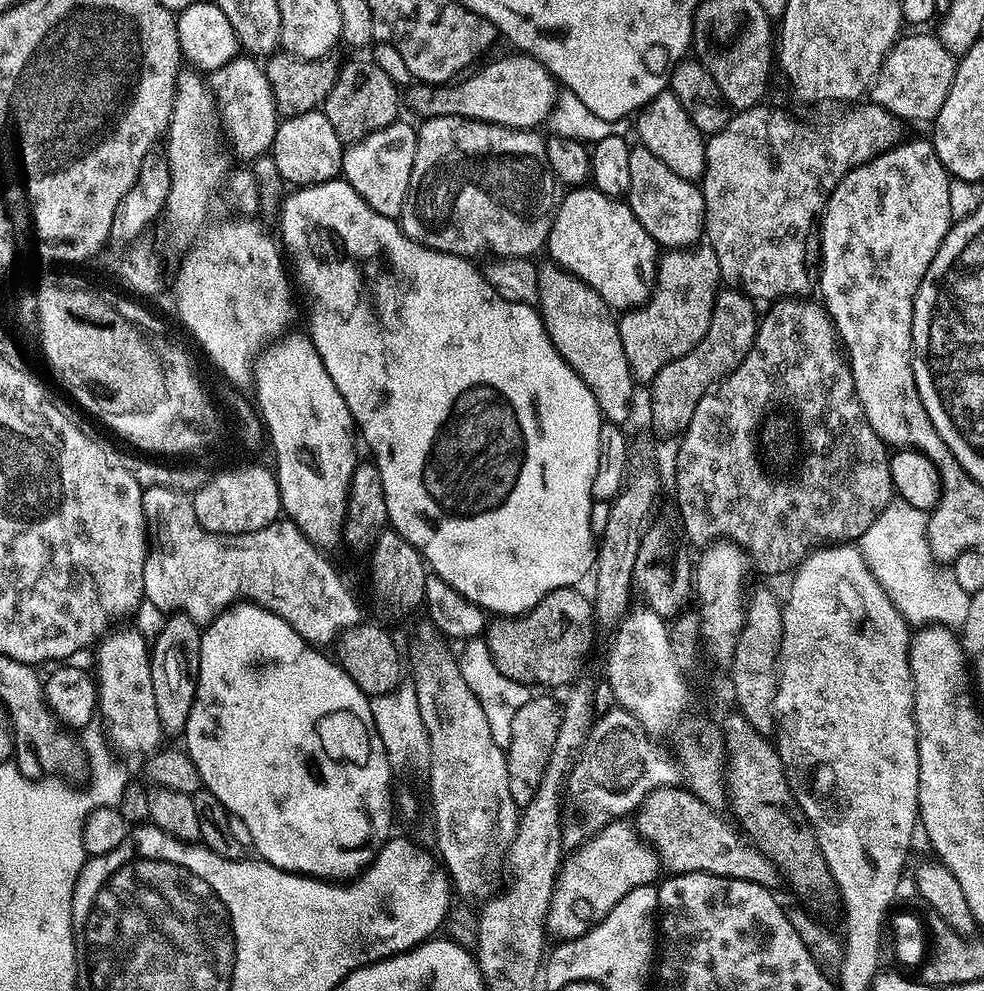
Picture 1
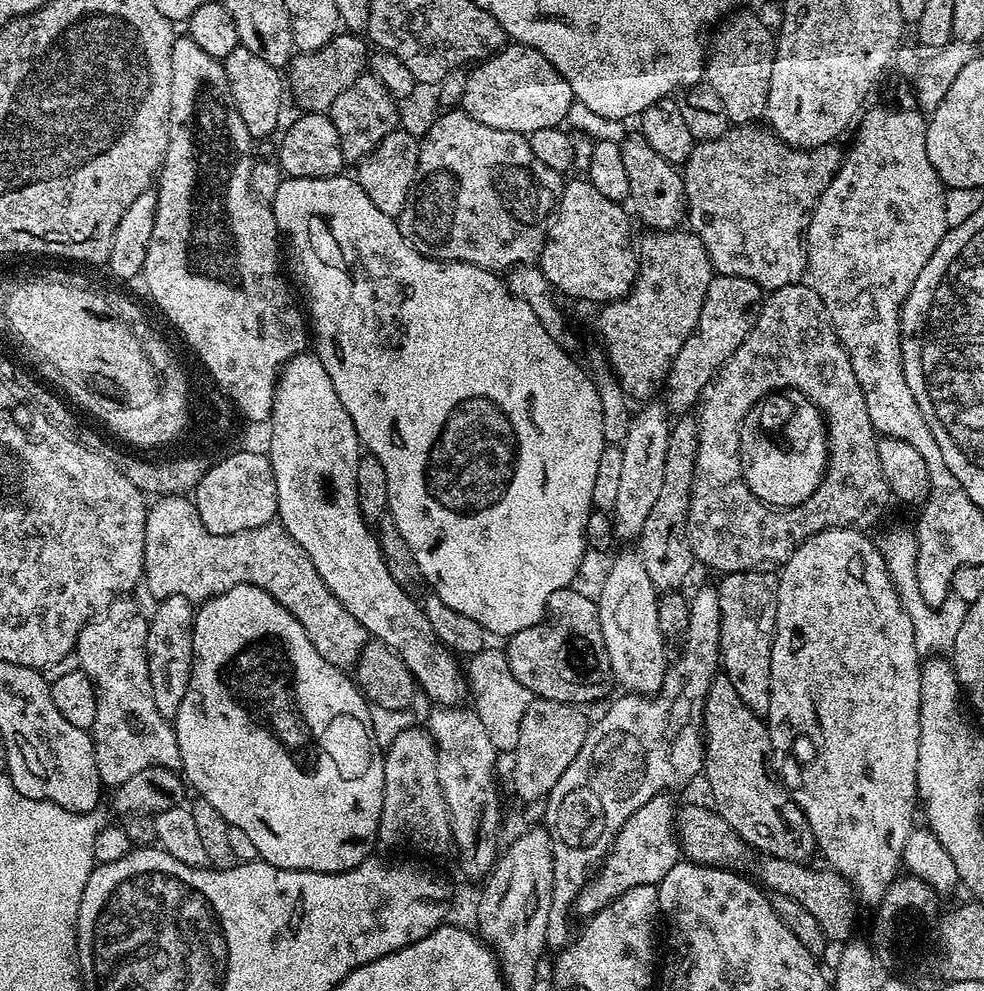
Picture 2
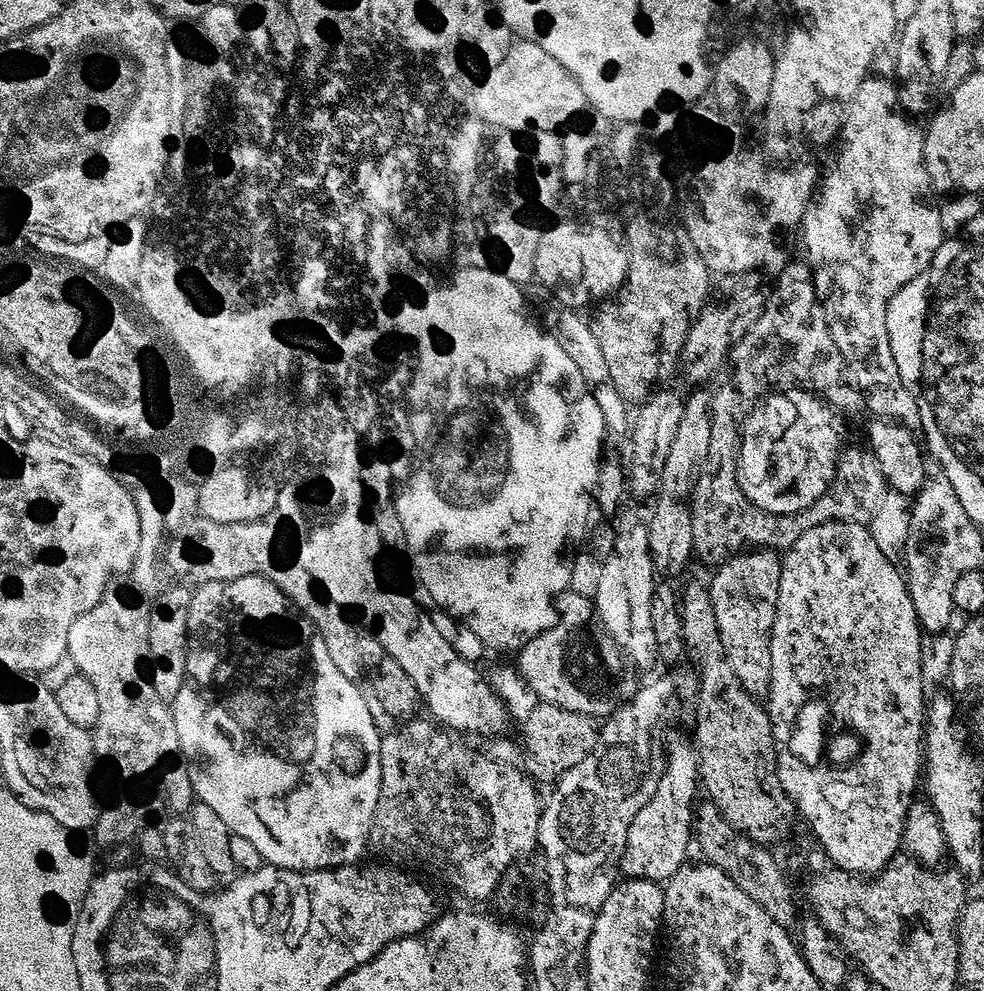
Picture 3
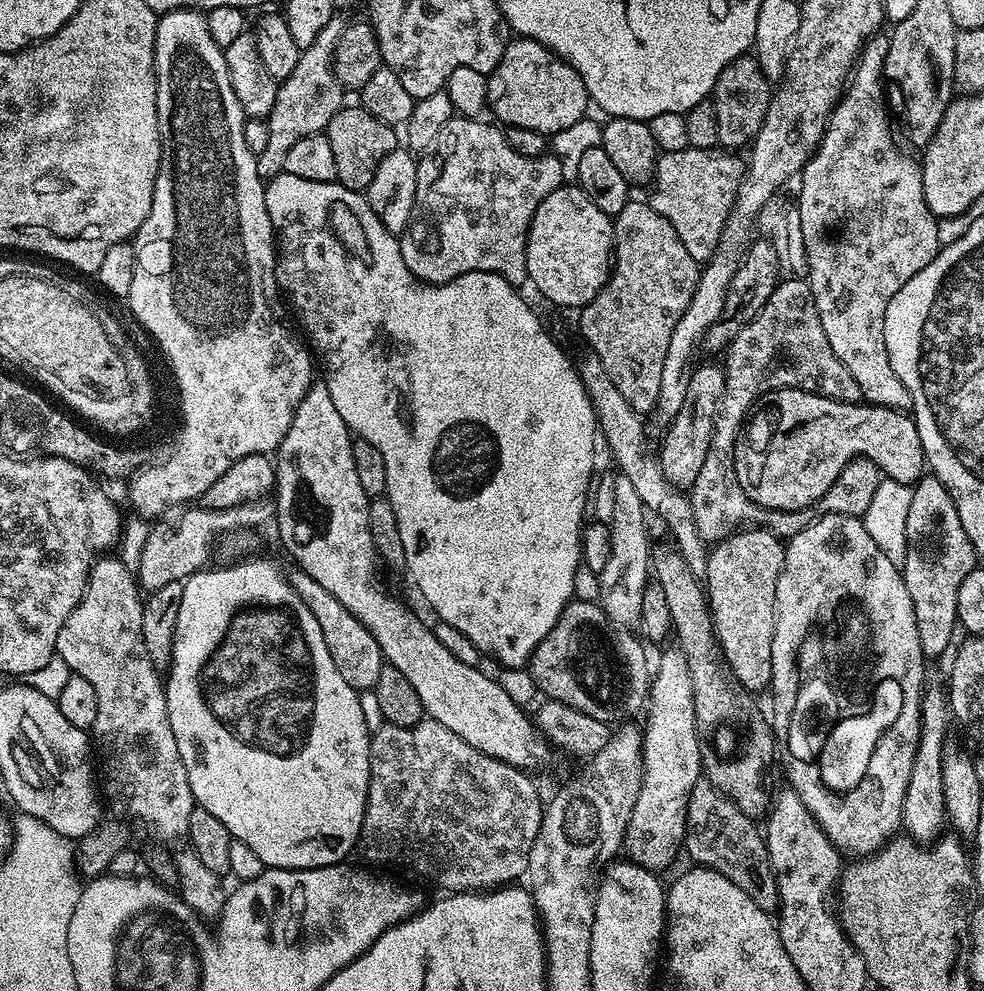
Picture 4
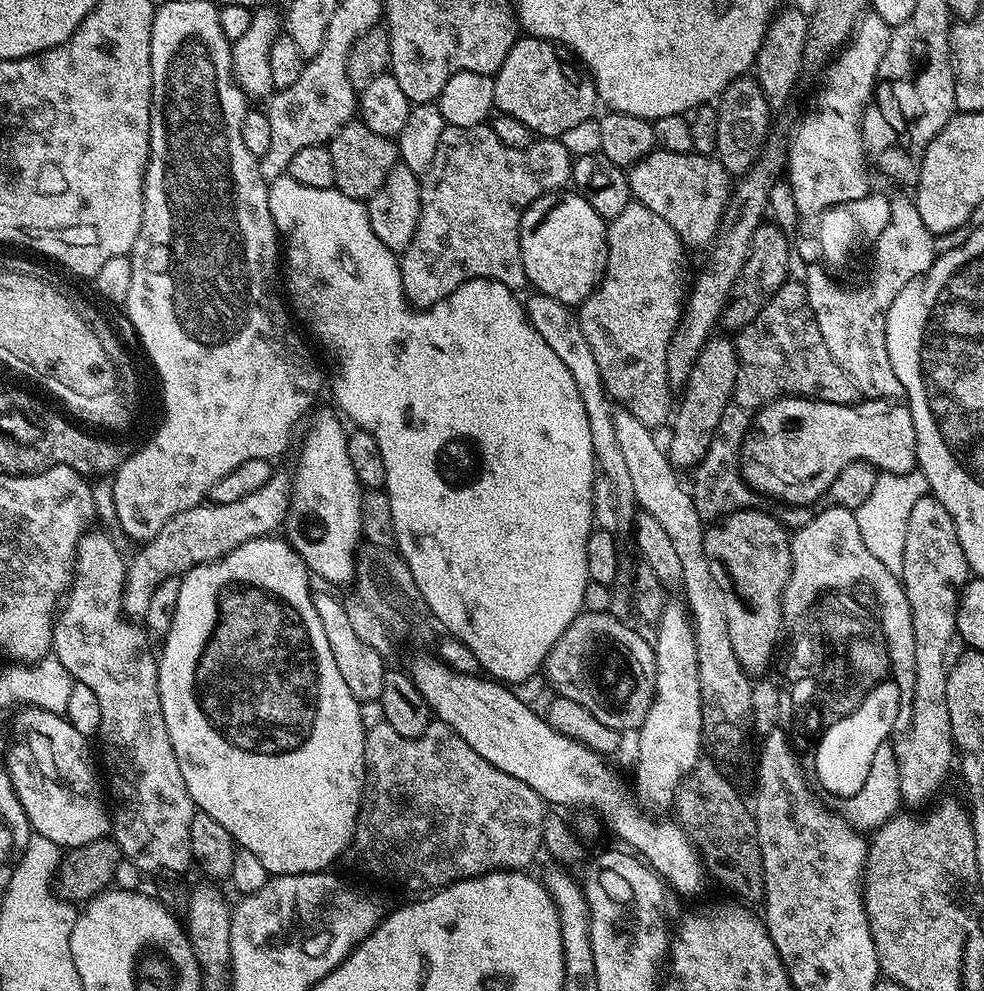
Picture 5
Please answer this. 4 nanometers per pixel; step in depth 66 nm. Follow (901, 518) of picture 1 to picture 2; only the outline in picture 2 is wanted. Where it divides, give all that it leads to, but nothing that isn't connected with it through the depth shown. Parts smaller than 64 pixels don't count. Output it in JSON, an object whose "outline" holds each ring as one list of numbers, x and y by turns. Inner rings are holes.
{"outline":[[892,528,884,537,879,537,878,547,884,556,888,573,892,579,892,587,900,596,906,614,910,614,910,622,916,631,918,647,921,653,928,654,931,648,951,649,952,640,958,638,958,629,968,613,968,605,957,596,949,595,948,601,939,609,932,608,918,590,918,574,916,573,916,538,911,531,904,528]]}

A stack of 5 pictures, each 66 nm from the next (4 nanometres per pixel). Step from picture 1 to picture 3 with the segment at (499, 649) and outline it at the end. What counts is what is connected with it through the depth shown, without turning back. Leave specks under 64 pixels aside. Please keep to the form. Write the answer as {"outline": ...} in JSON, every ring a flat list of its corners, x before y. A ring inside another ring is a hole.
{"outline":[[565,590,556,597,554,626,525,640,514,664,537,701,593,718,607,718,620,709,624,701,632,699,638,681,631,667,624,668,626,657,602,626,595,603,582,593,572,591]]}

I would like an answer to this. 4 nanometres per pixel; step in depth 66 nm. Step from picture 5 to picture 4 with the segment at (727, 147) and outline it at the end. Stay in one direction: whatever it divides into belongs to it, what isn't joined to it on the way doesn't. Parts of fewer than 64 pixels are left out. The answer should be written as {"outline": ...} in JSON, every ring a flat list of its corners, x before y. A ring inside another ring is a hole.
{"outline":[[751,55,739,56,734,63,726,66,726,70,722,70,710,97,718,114,718,138,721,149,740,150,736,148,747,149,751,145,766,118,773,91,773,85,764,76,759,62]]}

